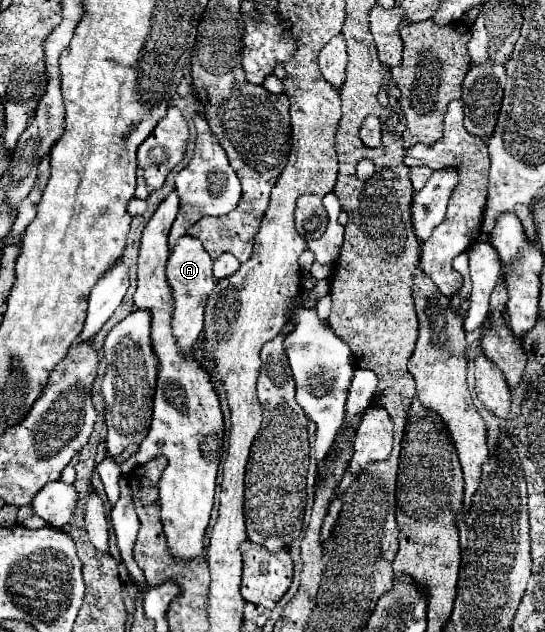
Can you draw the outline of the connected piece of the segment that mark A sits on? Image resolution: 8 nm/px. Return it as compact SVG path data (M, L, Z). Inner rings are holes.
M185 234L177 240L175 248L171 250L169 262L167 262L167 280L173 288L173 300L175 300L175 310L173 310L173 334L177 340L177 346L183 354L185 360L191 358L193 348L197 344L197 338L203 328L203 306L209 296L209 292L215 286L215 278L211 272L213 260L201 246L199 238L193 238L191 234Z

